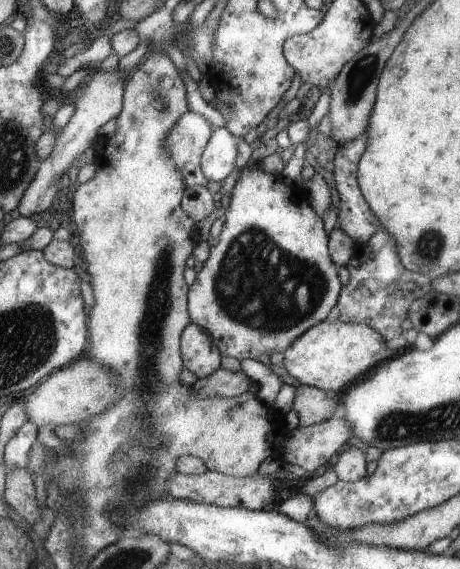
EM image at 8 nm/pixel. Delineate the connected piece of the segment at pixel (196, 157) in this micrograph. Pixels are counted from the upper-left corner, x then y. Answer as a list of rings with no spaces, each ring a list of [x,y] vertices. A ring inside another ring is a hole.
[[[188,111],[166,134],[165,148],[184,174],[186,186],[208,183],[201,168],[201,157],[214,130],[204,116]]]

